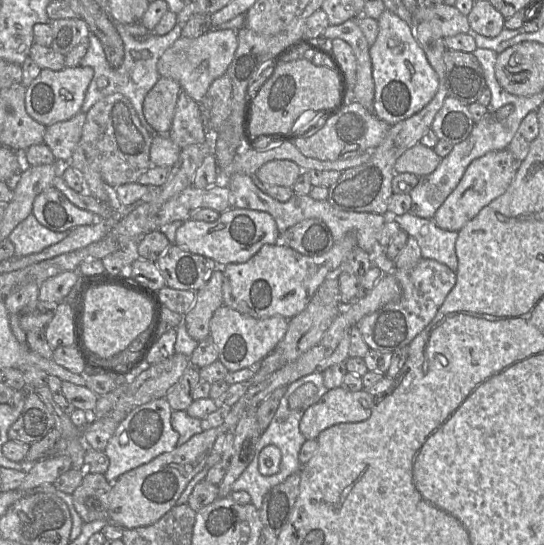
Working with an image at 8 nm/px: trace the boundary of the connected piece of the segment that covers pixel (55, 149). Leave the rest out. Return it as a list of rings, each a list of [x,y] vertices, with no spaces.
[[[79,112],[72,118],[46,126],[44,144],[60,164],[68,164],[74,149],[79,145],[86,113]]]

